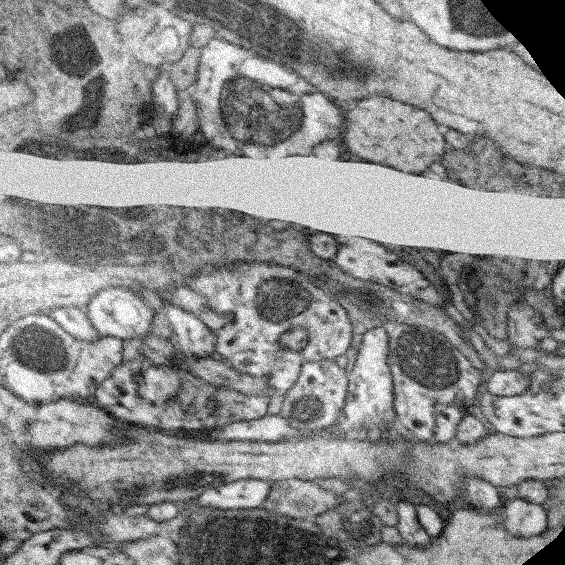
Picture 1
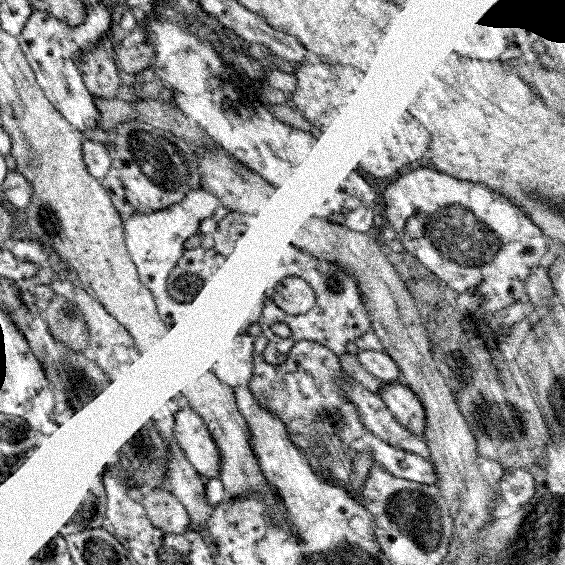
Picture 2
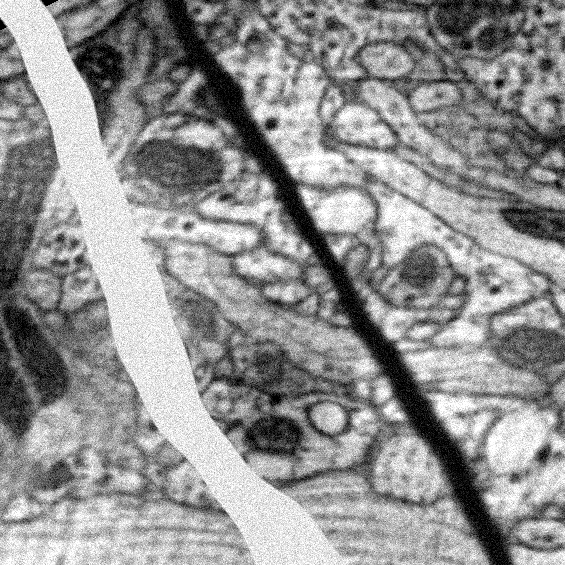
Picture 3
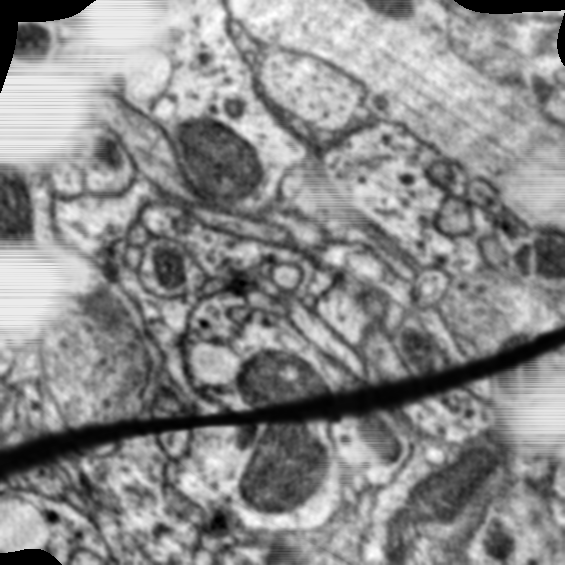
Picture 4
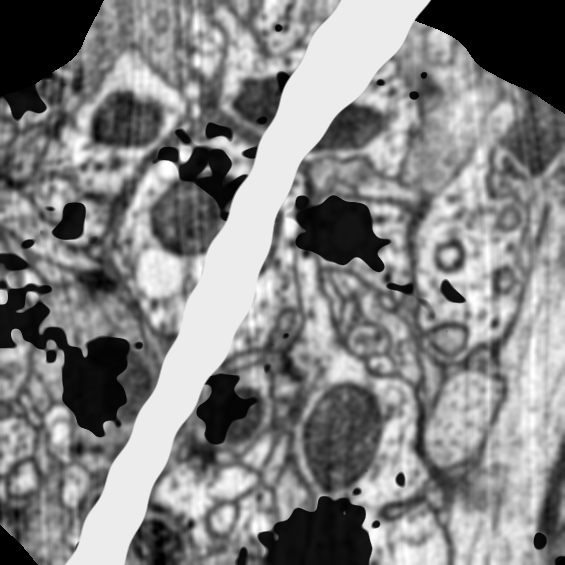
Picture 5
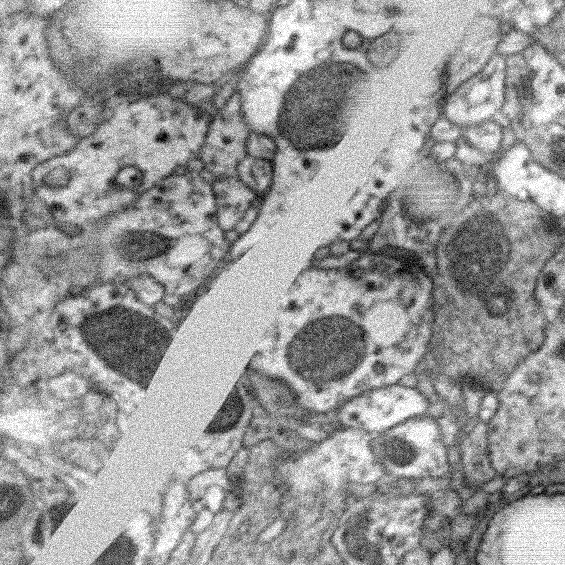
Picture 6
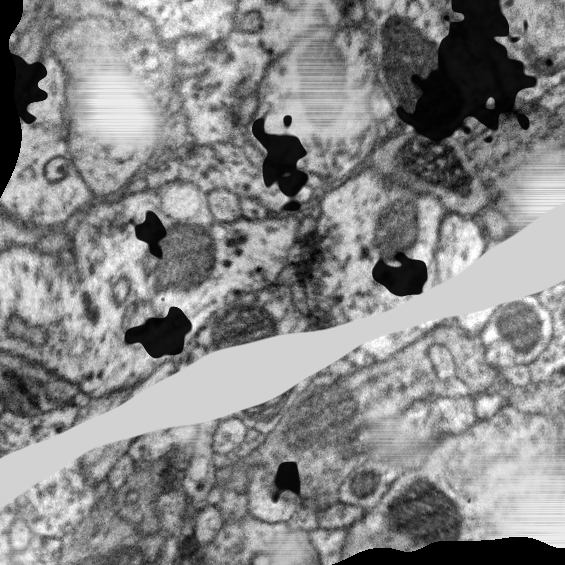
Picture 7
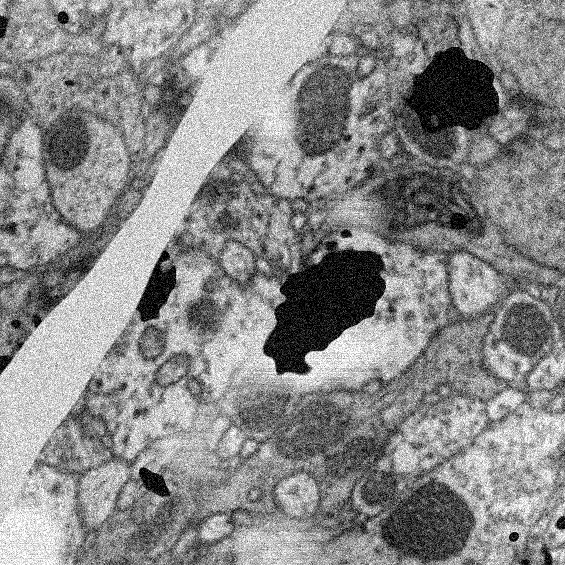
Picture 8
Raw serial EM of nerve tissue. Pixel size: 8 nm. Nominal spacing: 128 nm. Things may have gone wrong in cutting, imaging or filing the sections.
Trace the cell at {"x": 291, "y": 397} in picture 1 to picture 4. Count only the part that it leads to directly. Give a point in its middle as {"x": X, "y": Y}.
{"x": 168, "y": 270}

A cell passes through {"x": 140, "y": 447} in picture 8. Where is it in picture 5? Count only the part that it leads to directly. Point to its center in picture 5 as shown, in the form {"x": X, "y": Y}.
{"x": 355, "y": 442}

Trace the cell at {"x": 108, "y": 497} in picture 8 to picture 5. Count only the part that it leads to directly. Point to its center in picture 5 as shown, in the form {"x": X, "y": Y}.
{"x": 295, "y": 503}

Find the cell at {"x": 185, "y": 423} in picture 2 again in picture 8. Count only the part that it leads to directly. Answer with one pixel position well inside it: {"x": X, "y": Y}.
{"x": 476, "y": 284}

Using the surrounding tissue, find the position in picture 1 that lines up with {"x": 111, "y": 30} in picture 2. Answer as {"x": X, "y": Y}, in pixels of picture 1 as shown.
{"x": 551, "y": 348}

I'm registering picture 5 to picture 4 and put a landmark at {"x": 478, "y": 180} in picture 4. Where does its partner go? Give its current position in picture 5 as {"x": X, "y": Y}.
{"x": 532, "y": 256}

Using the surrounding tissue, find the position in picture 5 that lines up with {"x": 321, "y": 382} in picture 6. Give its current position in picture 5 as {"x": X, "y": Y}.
{"x": 179, "y": 185}

